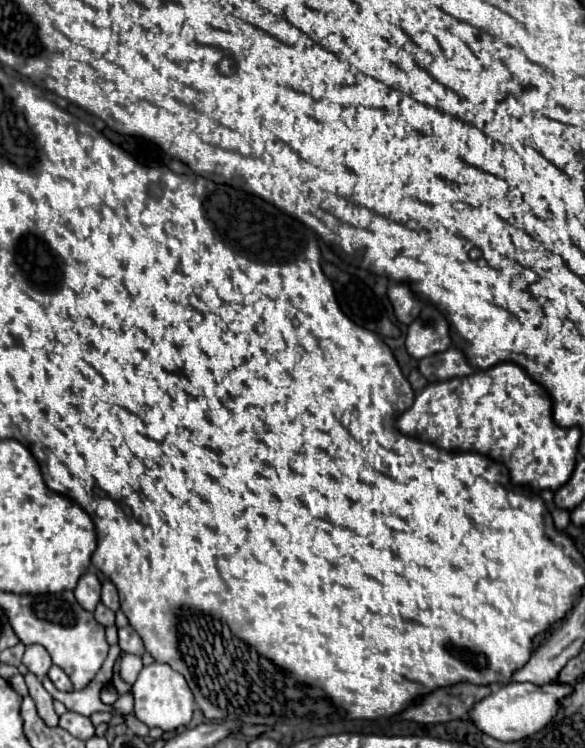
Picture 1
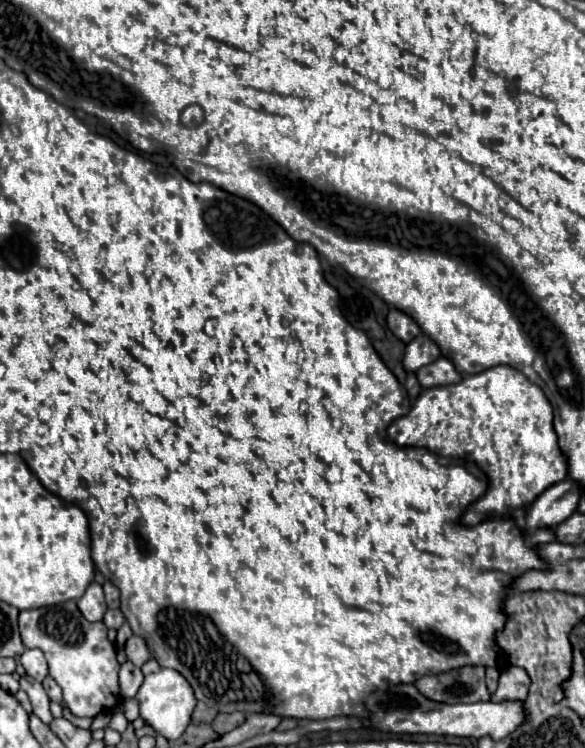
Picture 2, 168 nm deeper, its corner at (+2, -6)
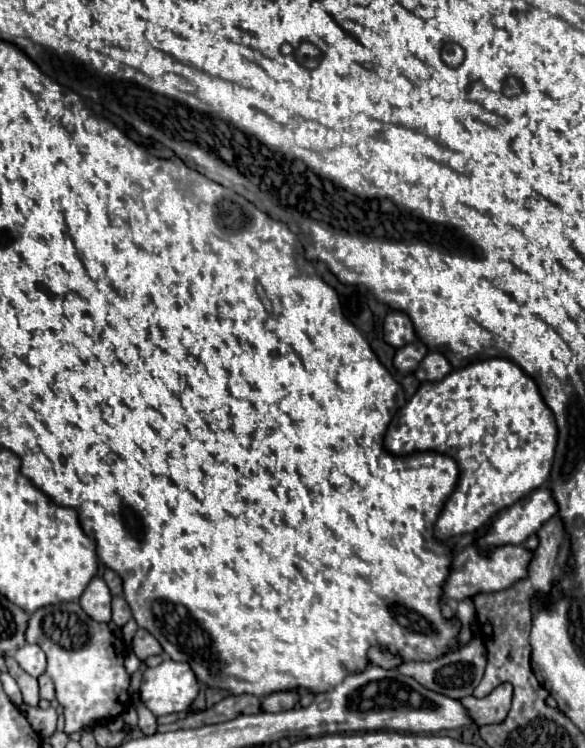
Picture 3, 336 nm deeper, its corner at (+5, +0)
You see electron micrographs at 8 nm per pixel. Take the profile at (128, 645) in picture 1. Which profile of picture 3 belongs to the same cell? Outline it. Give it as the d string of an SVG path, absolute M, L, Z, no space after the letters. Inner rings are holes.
M137 629L133 637L133 651L141 661L149 655L163 655L163 647L159 645L159 641L145 629Z

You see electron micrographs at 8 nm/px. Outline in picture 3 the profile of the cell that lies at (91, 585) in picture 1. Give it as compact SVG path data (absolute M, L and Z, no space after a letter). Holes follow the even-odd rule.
M93 577L79 599L83 611L97 621L111 621L111 591L101 577Z

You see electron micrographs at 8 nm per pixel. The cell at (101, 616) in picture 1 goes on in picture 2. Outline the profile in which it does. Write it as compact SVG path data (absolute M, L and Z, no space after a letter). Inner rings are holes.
M108 609L102 621L104 621L104 625L106 625L108 629L118 629L118 627L124 623L124 615L122 615L118 609L116 609L116 611Z

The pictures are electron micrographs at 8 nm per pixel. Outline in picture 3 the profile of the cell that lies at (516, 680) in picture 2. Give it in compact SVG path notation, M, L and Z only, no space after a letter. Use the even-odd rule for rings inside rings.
M503 683L501 687L497 687L491 695L487 695L483 699L465 697L465 699L461 699L461 703L467 709L469 719L477 727L497 725L497 723L503 723L509 713L511 695L513 695L513 687L509 683Z

